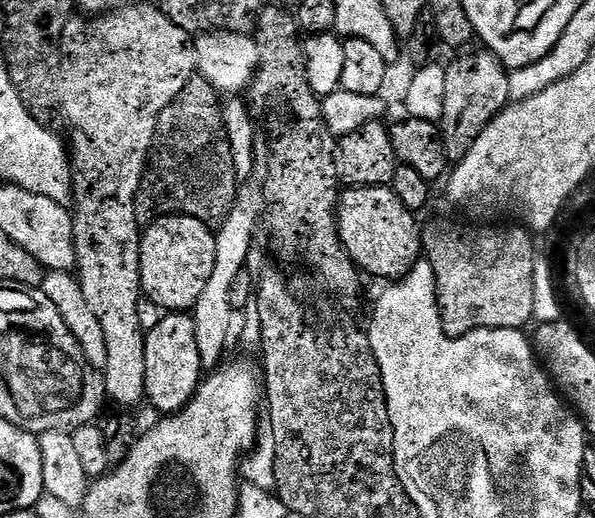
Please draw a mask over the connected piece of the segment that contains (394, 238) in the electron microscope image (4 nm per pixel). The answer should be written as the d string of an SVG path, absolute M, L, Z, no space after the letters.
M390 186L386 187L349 187L340 194L339 205L335 209L335 220L339 226L339 240L347 250L347 255L353 260L364 276L376 275L386 281L398 281L407 275L413 265L419 262L424 250L421 226L416 212L405 209L397 193L393 193Z

